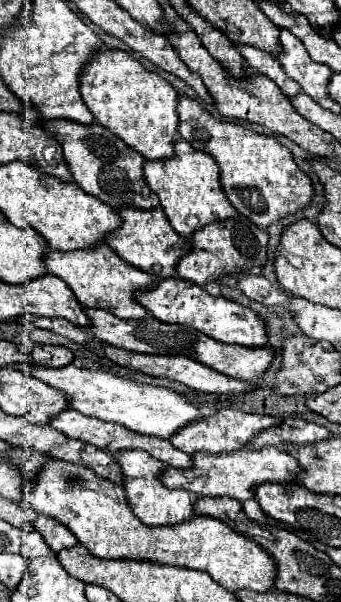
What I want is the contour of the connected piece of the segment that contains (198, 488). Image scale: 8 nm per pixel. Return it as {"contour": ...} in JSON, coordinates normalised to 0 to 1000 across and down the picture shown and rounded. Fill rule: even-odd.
{"contour":[[[707,744],[689,751],[660,751],[660,754],[607,754],[607,751],[578,751],[560,757],[560,777],[525,781],[490,774],[472,787],[466,797],[490,811],[531,811],[560,817],[566,824],[672,824],[701,834],[718,834],[724,827],[742,827],[742,811],[771,804],[771,801],[859,801],[859,787],[871,787],[877,771],[865,761],[853,761],[836,748],[818,744],[765,744],[765,748],[730,748]]]}

